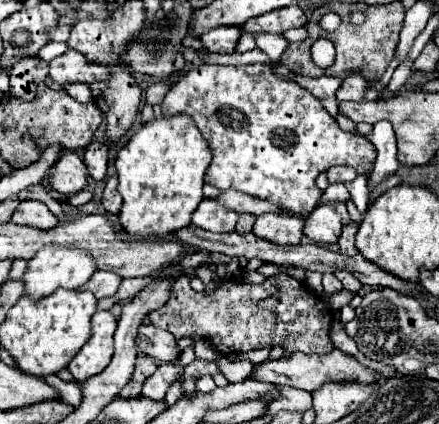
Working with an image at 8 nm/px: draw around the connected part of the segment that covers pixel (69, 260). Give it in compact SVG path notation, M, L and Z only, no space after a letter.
M60 244L44 246L42 250L38 250L34 254L34 258L28 260L28 270L24 272L26 294L30 294L32 298L40 298L40 296L52 294L56 288L76 290L76 288L84 286L96 270L98 270L96 260L92 258L92 254L88 250L82 250L76 246L60 246Z

